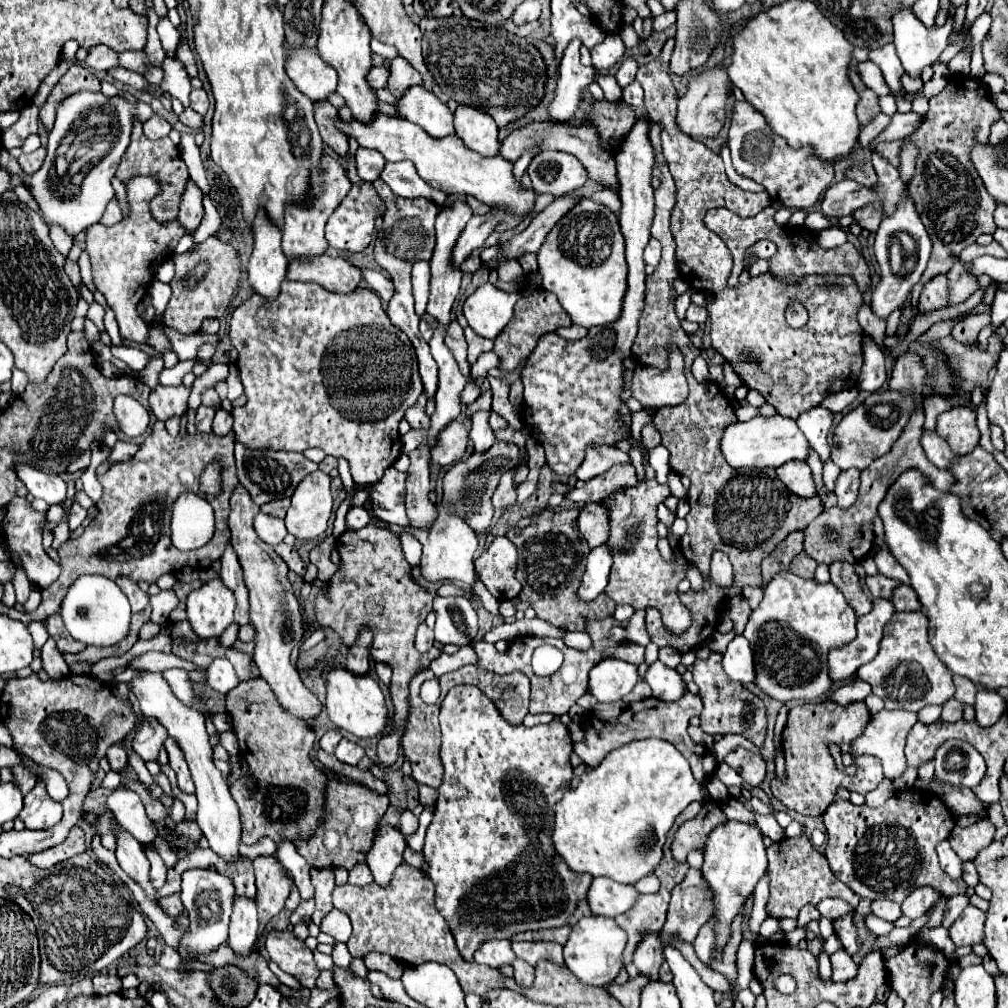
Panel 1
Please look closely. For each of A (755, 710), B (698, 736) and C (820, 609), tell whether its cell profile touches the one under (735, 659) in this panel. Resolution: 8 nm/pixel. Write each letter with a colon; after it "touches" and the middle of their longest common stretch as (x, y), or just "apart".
A: touches (728, 675)
B: apart
C: touches (753, 656)

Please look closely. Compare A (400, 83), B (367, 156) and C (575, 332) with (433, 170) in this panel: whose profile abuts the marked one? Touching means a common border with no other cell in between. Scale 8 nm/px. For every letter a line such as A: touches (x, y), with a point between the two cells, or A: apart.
A: apart
B: touches (376, 150)
C: apart

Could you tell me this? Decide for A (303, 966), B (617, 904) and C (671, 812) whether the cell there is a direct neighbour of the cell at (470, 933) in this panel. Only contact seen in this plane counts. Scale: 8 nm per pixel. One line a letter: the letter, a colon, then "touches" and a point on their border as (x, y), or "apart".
A: apart
B: touches (586, 897)
C: touches (554, 845)

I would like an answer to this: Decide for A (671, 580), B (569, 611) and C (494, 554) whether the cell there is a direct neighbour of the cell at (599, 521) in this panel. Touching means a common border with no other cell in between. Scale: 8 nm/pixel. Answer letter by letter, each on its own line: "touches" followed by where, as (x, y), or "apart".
A: touches (609, 519)
B: touches (580, 532)
C: apart

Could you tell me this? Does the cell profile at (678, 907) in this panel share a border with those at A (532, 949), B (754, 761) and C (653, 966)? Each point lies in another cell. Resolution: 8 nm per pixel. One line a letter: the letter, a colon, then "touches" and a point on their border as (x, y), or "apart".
A: apart
B: apart
C: touches (661, 940)

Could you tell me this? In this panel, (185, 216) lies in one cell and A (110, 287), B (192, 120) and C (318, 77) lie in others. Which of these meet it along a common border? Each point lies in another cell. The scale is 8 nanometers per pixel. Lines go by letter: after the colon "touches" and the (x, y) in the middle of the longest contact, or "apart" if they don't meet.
A: touches (181, 225)
B: apart
C: apart

